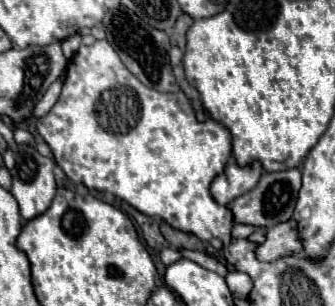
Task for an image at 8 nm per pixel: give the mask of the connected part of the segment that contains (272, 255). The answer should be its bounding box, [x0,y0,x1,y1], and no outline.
[257,220,303,262]

